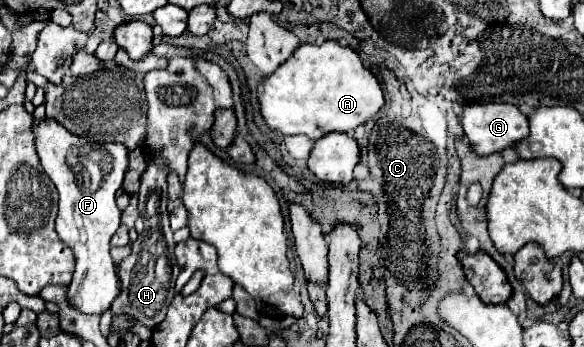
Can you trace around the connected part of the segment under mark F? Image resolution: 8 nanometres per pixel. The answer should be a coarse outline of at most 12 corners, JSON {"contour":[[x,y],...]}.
{"contour":[[32,122],[76,258],[68,304],[102,316],[120,296],[110,238],[124,144]]}

